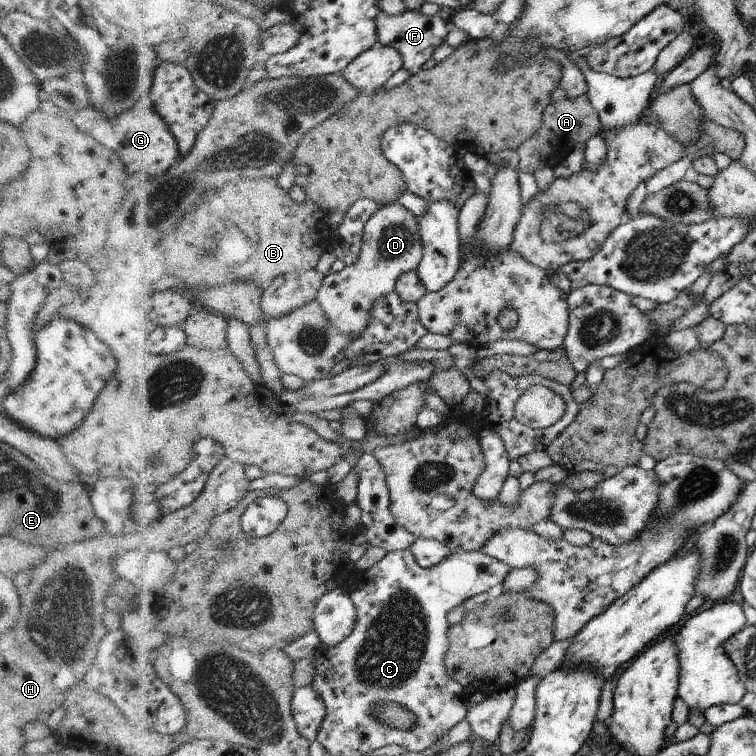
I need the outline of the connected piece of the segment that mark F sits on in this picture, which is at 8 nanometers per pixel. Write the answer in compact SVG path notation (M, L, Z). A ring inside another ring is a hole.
M408 10L395 16L382 11L381 16L378 16L378 32L380 44L397 49L404 57L404 70L408 70L413 75L421 70L426 60L432 58L434 50L440 44L444 44L444 38L448 34L448 22L437 15L423 16Z

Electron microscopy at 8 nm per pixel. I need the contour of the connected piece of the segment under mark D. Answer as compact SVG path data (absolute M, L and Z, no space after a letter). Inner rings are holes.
M387 204L380 208L366 225L360 260L352 266L346 264L342 271L330 274L324 280L317 300L330 314L330 320L334 320L342 332L352 336L351 342L358 340L370 326L374 302L394 291L402 275L420 266L424 253L418 223L419 218L402 204Z

